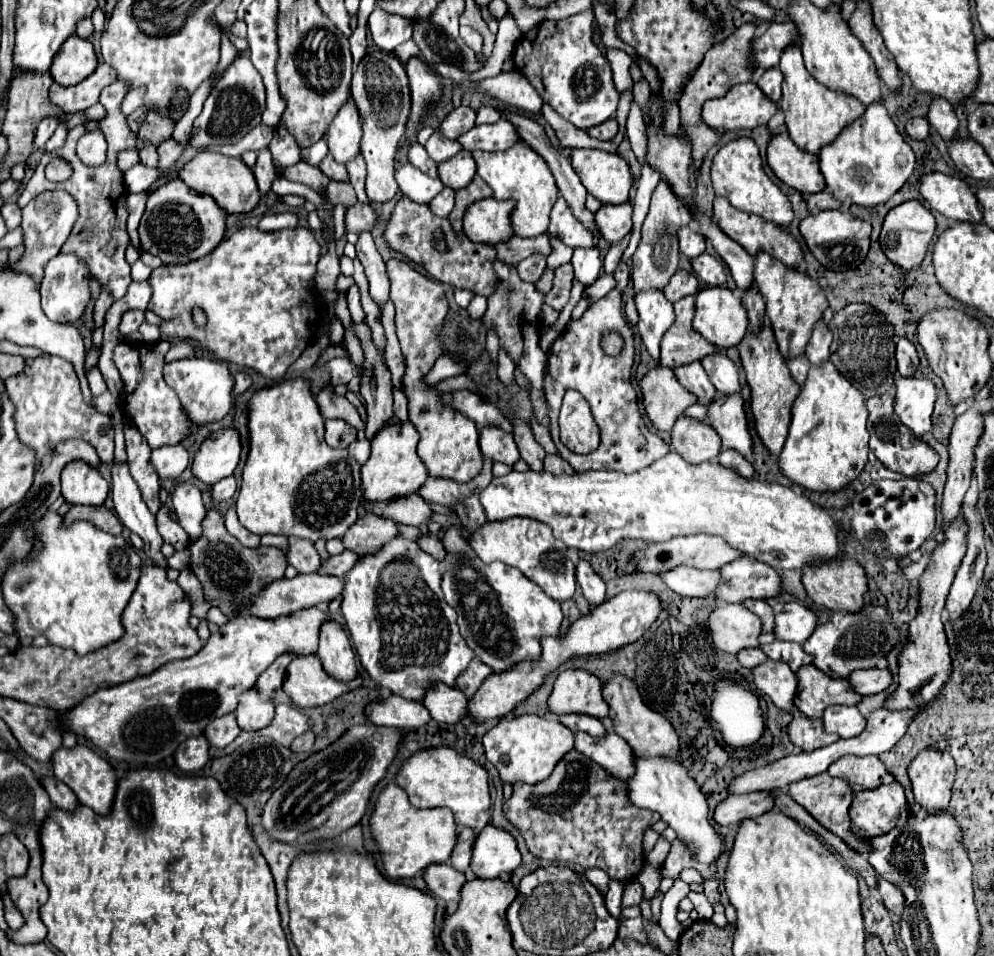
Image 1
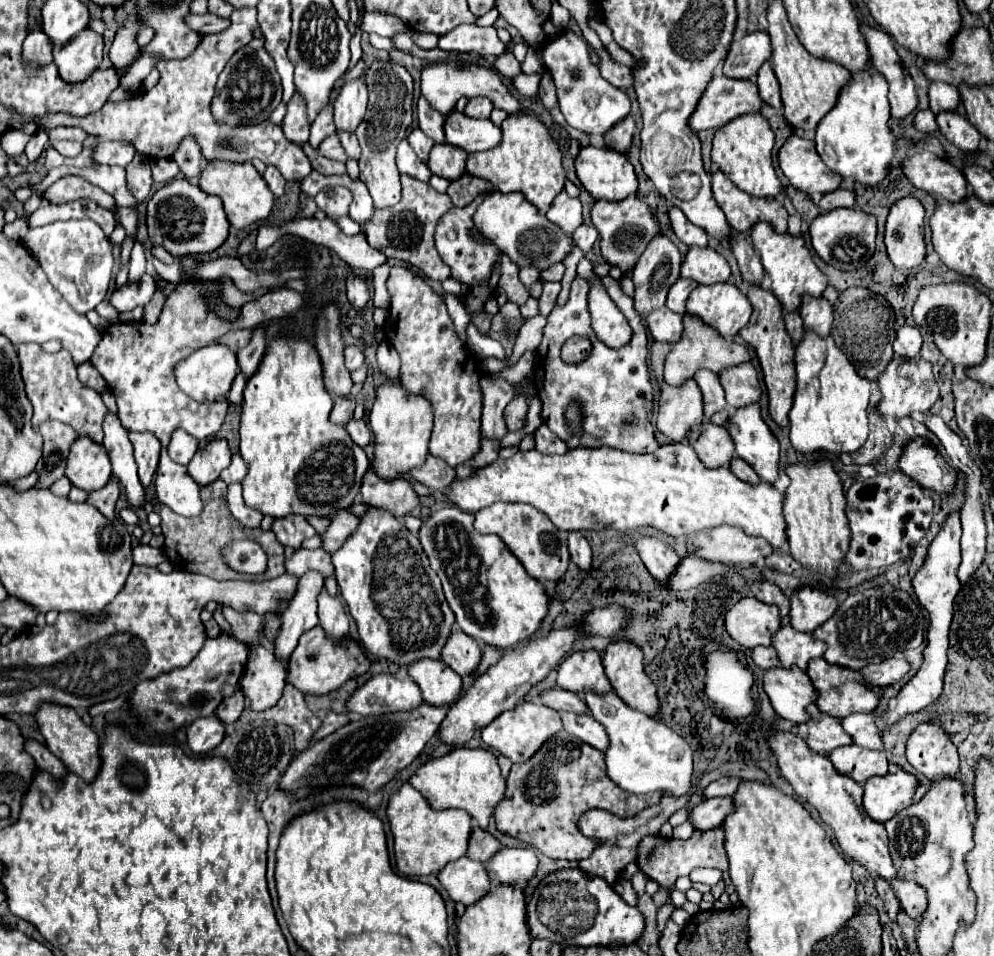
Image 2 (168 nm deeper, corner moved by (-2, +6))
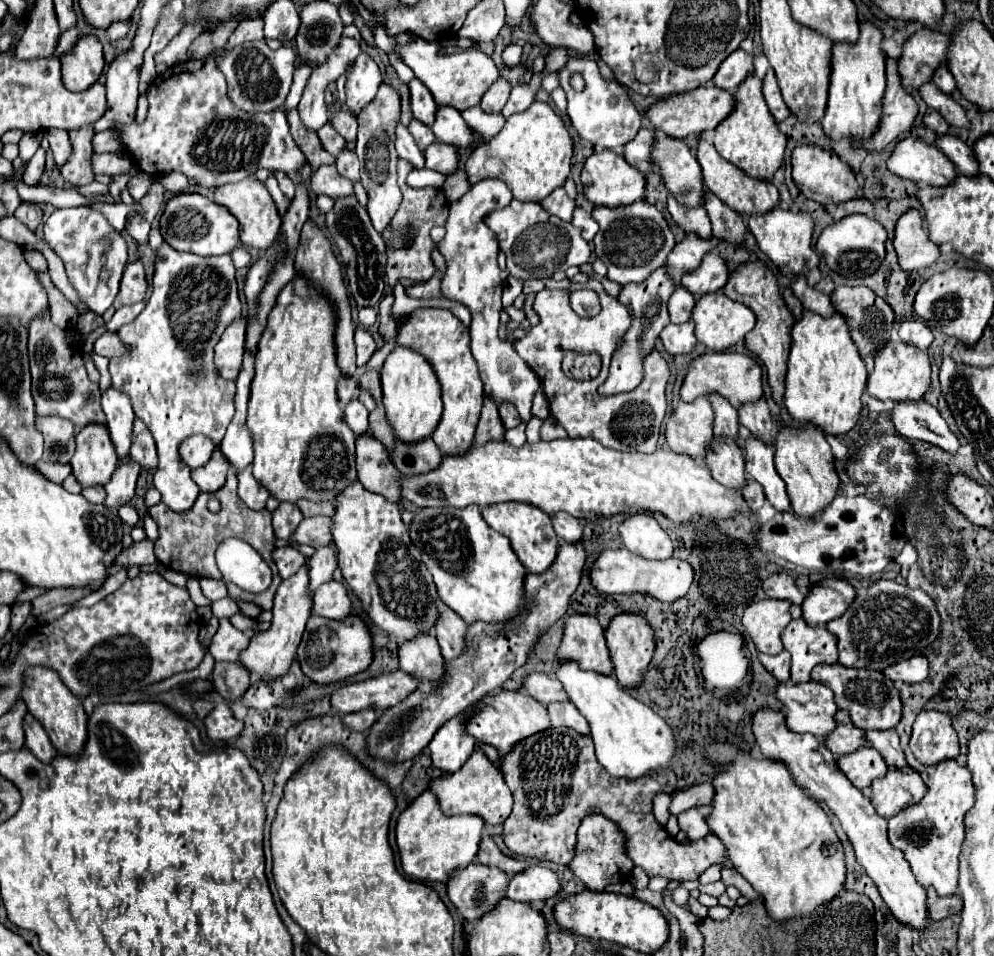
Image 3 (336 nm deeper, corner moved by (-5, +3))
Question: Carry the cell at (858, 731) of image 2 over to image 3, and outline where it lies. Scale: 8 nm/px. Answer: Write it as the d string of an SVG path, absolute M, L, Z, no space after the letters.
M869 730L865 732L865 738L875 750L881 752L887 766L895 766L899 770L907 766L907 760L905 760L905 754L903 754L903 748L899 744L899 736L895 730L879 730L879 732Z

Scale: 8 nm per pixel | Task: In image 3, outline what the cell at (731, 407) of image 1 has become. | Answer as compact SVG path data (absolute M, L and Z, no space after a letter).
M751 438L751 440L747 440L745 450L747 450L747 458L745 458L747 474L763 486L765 496L771 502L771 506L777 512L791 510L791 502L789 502L789 496L787 496L787 490L785 490L785 482L781 480L781 476L775 470L773 446L765 446L765 442Z

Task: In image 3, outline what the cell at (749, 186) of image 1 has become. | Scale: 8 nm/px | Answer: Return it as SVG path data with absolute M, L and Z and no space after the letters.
M753 72L745 78L745 82L741 82L741 86L735 92L737 94L735 96L735 108L715 128L713 144L725 160L733 162L741 170L745 170L749 176L771 178L783 162L787 136L779 130L775 118L769 114L769 108L763 100L763 94L761 94L761 84L763 82Z

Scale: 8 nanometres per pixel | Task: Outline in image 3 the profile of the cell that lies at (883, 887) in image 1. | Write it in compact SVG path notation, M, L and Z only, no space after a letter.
M927 888L927 898L929 898L929 914L933 920L943 920L947 916L961 912L961 908L963 908L961 896L957 896L957 894L939 896L933 888Z

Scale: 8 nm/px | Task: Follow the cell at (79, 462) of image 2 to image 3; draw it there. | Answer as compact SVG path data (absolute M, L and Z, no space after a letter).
M89 424L81 428L71 466L81 486L109 482L113 470L117 468L117 452L105 424Z

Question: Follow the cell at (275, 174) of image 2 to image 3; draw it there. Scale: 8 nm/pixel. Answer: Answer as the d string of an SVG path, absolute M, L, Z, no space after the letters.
M275 172L275 176L277 176L277 180L279 180L281 192L283 192L287 198L293 198L293 194L295 194L295 184L293 184L293 180L291 180L285 172Z

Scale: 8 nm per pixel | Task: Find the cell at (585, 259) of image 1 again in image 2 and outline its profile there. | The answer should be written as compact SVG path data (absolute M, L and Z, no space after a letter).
M582 225L582 227L578 227L578 231L574 231L574 237L572 239L574 239L574 245L576 247L580 247L584 253L588 253L588 251L592 251L592 245L598 239L598 231L594 227Z

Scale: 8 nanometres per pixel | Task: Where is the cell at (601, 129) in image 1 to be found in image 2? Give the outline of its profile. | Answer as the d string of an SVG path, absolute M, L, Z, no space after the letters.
M628 115L626 119L622 119L620 123L616 123L610 131L604 133L604 143L606 147L618 151L618 153L626 153L626 149L632 143L632 135L636 131L636 123L634 119Z

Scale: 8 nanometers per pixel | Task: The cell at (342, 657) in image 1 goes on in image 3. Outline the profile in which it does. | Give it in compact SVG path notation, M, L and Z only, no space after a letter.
M329 580L315 590L313 614L325 618L345 618L351 612L351 598L343 582Z

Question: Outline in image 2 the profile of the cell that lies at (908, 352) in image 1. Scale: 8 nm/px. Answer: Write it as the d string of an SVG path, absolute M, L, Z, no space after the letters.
M903 325L897 328L894 341L894 355L898 357L918 357L922 347L922 335L916 326Z

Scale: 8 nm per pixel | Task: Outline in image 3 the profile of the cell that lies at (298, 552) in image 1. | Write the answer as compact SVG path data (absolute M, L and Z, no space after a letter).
M283 502L279 504L279 508L273 512L273 528L275 528L275 536L281 540L287 540L293 530L297 528L297 524L301 522L303 514L297 508L297 504L293 502Z

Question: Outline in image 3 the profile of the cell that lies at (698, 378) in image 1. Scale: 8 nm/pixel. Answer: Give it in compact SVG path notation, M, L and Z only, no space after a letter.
M711 398L711 406L715 410L715 436L727 436L733 438L737 442L739 438L739 420L737 420L737 410L733 410L729 406L729 402L725 402L725 398Z

